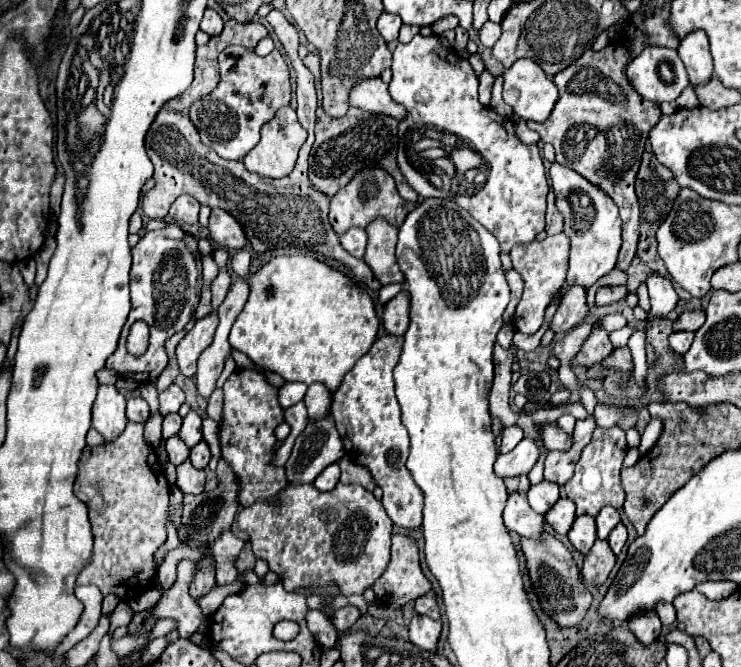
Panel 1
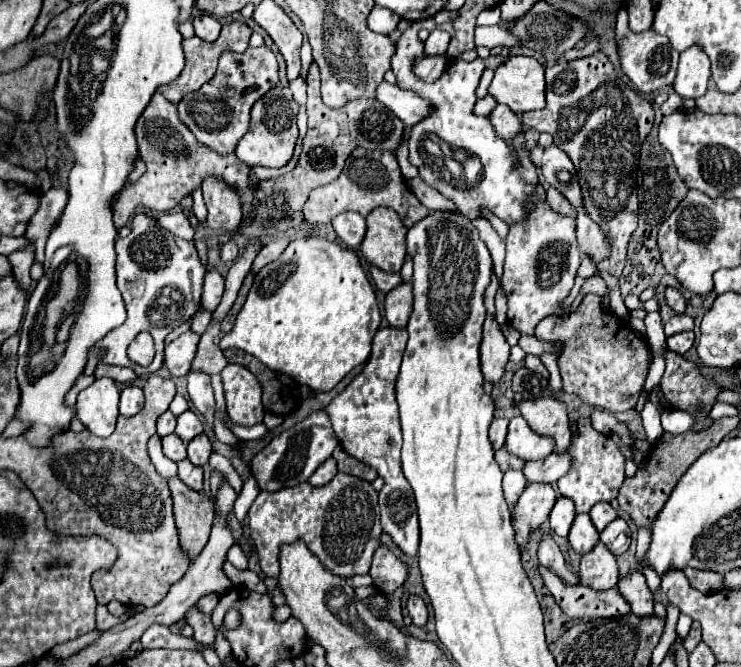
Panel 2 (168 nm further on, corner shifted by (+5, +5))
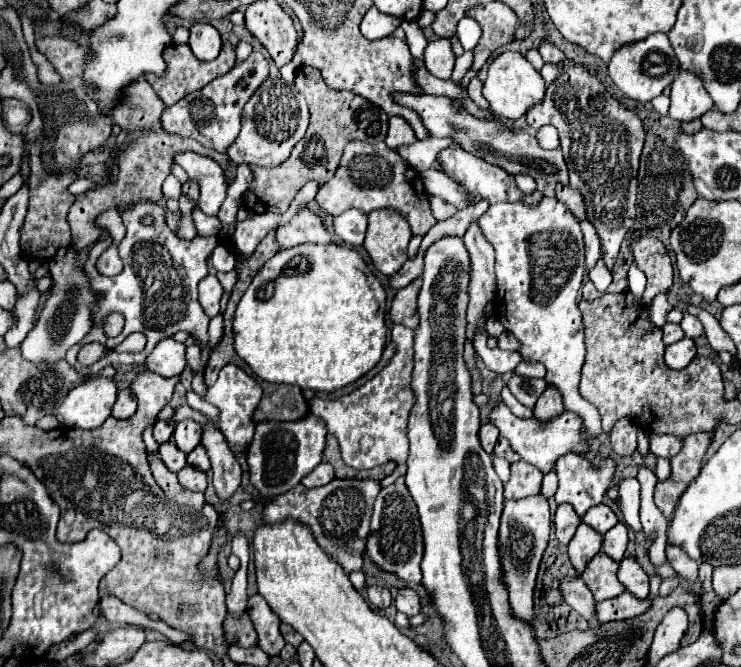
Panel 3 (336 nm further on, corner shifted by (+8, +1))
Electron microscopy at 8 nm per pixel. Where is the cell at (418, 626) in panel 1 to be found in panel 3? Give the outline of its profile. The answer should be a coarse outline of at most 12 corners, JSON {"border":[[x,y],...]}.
{"border":[[408,587],[398,591],[394,605],[400,613],[420,613],[418,595]]}

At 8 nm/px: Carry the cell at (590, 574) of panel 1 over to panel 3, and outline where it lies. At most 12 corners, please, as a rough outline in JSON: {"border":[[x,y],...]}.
{"border":[[598,551],[584,569],[582,581],[596,601],[624,591],[618,563]]}

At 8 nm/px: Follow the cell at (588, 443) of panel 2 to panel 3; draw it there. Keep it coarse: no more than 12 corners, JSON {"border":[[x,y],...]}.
{"border":[[576,453],[556,461],[556,503],[582,517],[602,503],[616,461]]}

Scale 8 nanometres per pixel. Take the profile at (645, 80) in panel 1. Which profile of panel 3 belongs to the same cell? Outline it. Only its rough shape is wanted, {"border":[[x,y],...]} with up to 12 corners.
{"border":[[666,33],[626,43],[608,63],[624,95],[658,97],[680,63]]}

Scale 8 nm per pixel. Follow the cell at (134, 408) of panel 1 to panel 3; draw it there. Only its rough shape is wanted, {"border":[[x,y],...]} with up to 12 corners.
{"border":[[130,389],[118,391],[112,417],[130,419],[136,397]]}

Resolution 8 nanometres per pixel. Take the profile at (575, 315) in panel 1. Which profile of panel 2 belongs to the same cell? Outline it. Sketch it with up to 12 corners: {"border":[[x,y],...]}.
{"border":[[589,277],[581,293],[605,295],[607,287],[601,277]]}

